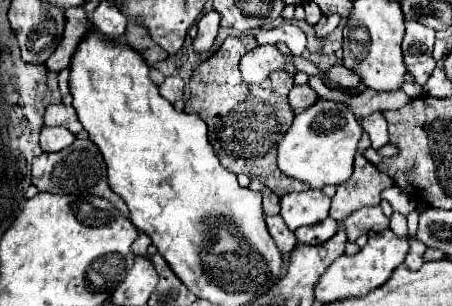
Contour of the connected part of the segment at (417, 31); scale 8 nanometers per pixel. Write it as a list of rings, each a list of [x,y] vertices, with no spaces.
[[[406,21],[406,33],[402,41],[402,51],[406,59],[430,57],[432,45],[434,45],[434,29],[428,29],[418,21]]]

